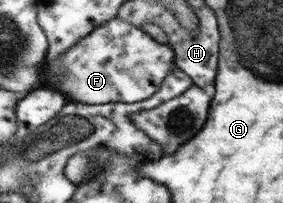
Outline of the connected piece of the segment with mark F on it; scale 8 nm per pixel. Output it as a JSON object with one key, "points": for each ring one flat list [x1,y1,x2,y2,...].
{"points":[[114,18,99,27,92,33,82,37,76,45,66,49,64,55,44,65,46,70,46,86,60,92,68,92,71,101,82,102,90,105,108,102,134,103,147,100,148,97,159,91,168,73,175,67,175,51,167,44,160,44,152,35,132,21,124,18]]}

